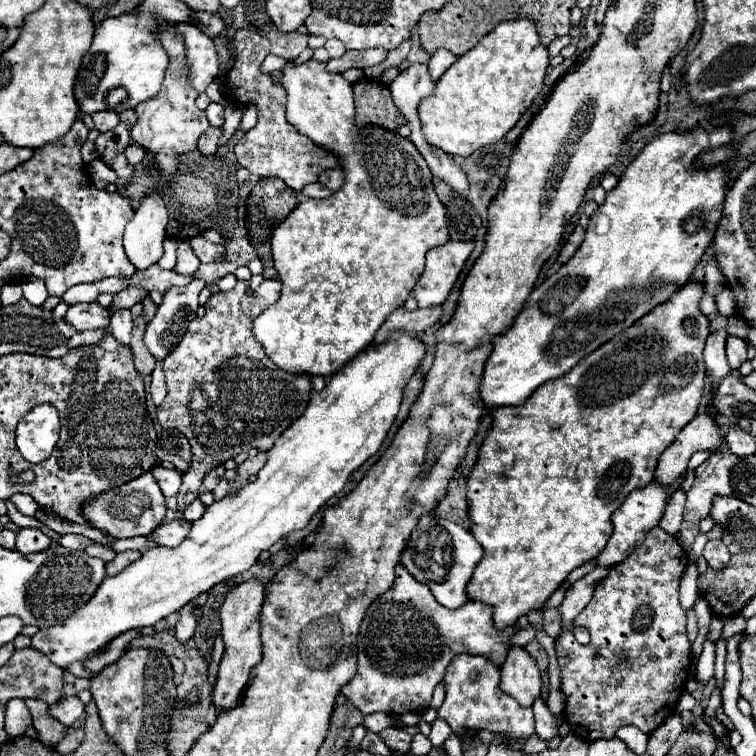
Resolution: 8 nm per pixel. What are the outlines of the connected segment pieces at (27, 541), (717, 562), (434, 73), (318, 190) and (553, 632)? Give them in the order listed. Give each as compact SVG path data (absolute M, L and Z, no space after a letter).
M21 528L17 534L17 550L23 554L47 550L49 544L51 544L51 538L45 536L39 528Z
M709 540L703 550L703 556L705 556L709 568L713 568L713 570L723 570L729 564L729 550L721 540Z
M447 50L435 52L435 54L431 56L431 60L429 60L429 74L431 74L431 80L437 82L437 80L445 74L445 70L447 70L455 60L457 60L457 56L453 56L453 54L447 52Z
M316 182L305 186L301 193L309 198L323 199L328 198L334 192L329 190L326 186L324 186L323 189L323 185L320 182Z
M557 608L545 610L545 614L543 614L543 630L551 638L557 638L559 636L559 612L557 612Z

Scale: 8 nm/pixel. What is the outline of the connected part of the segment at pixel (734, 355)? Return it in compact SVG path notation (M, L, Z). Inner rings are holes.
M737 336L727 338L727 360L733 370L737 370L747 360L747 344Z

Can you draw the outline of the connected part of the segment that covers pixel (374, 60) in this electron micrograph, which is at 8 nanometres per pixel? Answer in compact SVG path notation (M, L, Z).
M371 48L371 50L347 50L341 58L331 58L325 66L327 72L345 72L349 68L369 68L375 64L381 64L387 56L387 50Z

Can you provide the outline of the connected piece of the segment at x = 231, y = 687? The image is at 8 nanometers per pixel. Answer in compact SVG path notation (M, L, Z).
M255 578L233 588L223 602L221 636L225 642L225 652L223 652L223 660L219 666L219 676L217 676L217 684L215 684L215 692L213 692L213 702L215 702L217 710L233 708L239 702L239 696L249 682L251 668L261 660L261 640L259 640L261 604L263 604L263 584Z

